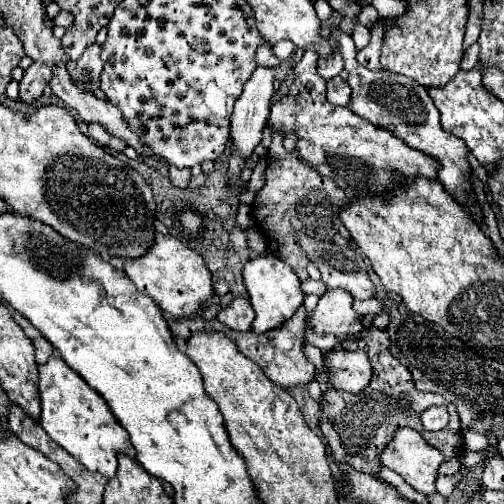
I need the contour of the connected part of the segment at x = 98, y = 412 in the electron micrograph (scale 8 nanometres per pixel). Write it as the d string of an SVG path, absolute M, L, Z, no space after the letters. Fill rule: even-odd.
M52 354L46 364L38 366L38 372L40 372L38 396L42 408L40 426L58 446L70 452L88 470L112 478L118 468L116 462L118 452L126 452L132 458L136 456L128 432L112 416L104 398L98 392L94 392L72 368L68 368L58 354Z

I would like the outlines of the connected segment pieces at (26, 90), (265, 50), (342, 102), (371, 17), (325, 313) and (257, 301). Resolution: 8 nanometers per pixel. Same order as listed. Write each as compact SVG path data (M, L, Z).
M34 62L26 72L24 78L20 82L20 100L24 102L34 102L44 86L48 84L48 80L52 78L56 64L44 64L44 62Z
M264 44L264 46L258 48L258 52L256 52L256 60L258 60L258 64L262 64L262 66L270 66L270 68L280 64L280 60L272 54L272 50L270 50L268 44Z
M340 76L328 80L328 102L334 106L346 106L350 102L350 86Z
M364 6L362 12L360 12L360 16L358 16L358 20L360 20L364 26L368 26L368 28L372 28L372 26L376 24L376 18L378 18L378 14L376 14L376 10L374 10L372 6Z
M328 290L310 320L316 334L334 334L334 336L346 336L346 334L358 334L362 330L360 314L352 308L352 296L344 290Z
M272 254L258 256L244 266L242 276L244 276L244 286L248 290L248 296L250 296L250 304L256 312L256 318L252 322L252 332L264 334L272 328L280 328L302 306L304 294L300 290L300 280L292 272L292 268L286 262L282 262L280 258L276 258Z

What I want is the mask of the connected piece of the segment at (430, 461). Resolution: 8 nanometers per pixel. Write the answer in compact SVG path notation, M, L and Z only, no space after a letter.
M398 428L392 442L380 454L380 462L398 472L414 490L422 494L436 492L434 480L444 454L432 448L414 428Z

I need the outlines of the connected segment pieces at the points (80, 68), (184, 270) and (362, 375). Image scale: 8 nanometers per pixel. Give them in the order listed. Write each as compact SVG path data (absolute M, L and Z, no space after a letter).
M92 44L84 50L84 54L78 58L78 62L70 60L66 64L72 82L82 92L96 92L100 88L100 72L102 72L100 48L102 48L102 44Z
M156 234L152 248L148 248L144 256L124 260L124 272L134 282L138 292L152 296L156 304L176 320L198 312L202 308L200 302L214 294L212 276L202 256L192 248L188 248L182 240L164 234Z
M334 350L326 358L326 366L330 368L332 384L344 392L362 392L368 388L372 378L370 360L364 352L348 352L348 350Z

